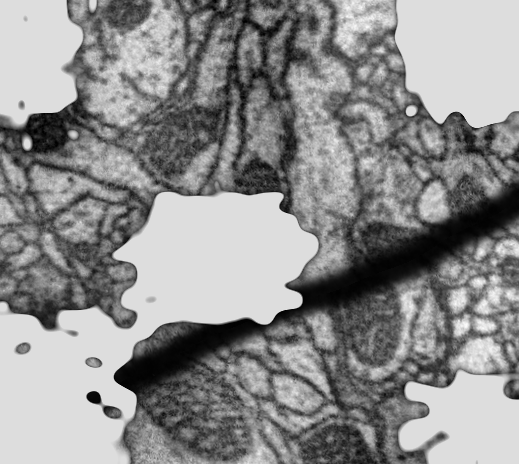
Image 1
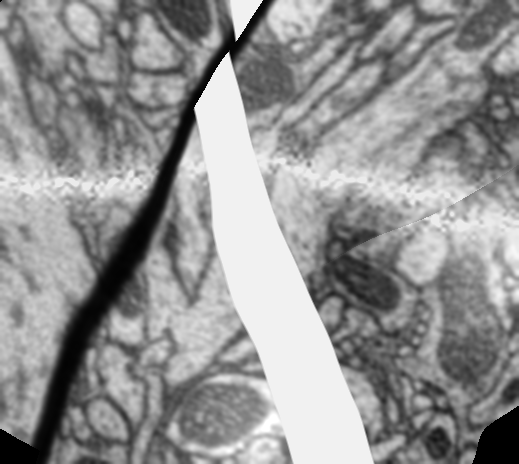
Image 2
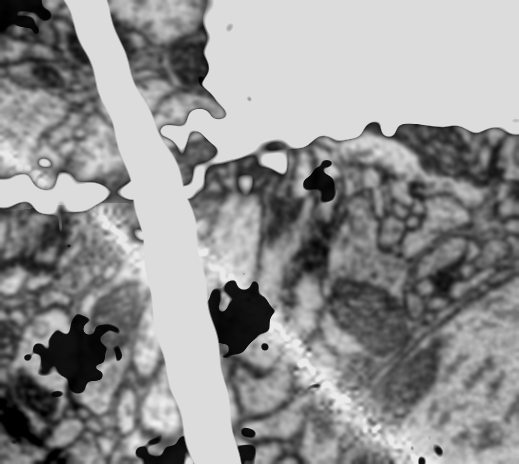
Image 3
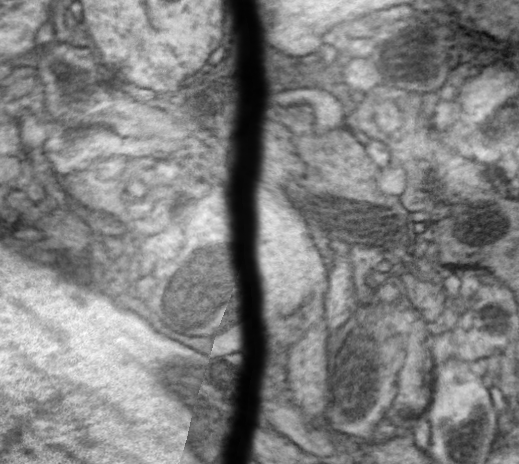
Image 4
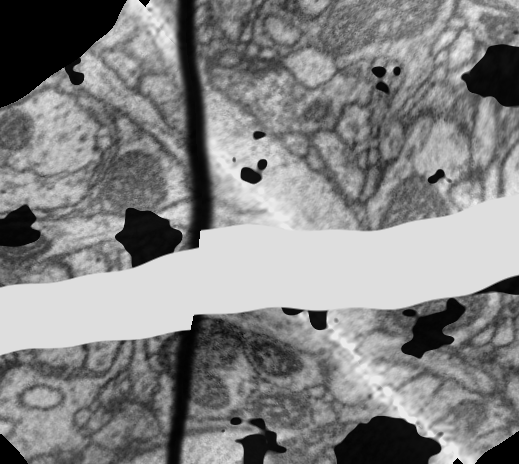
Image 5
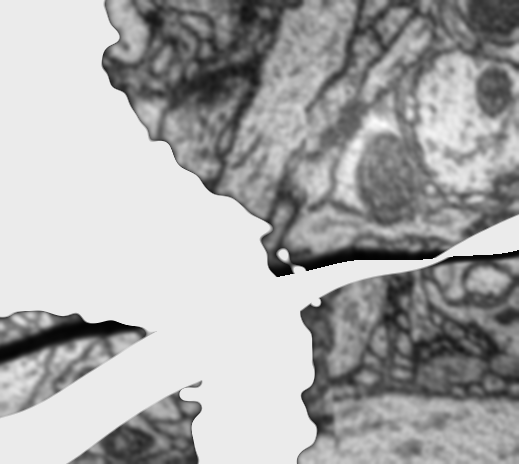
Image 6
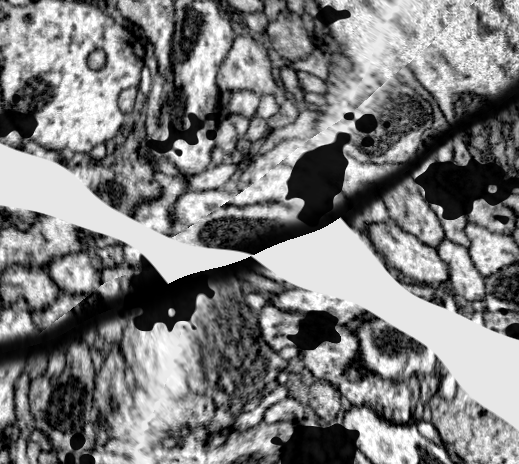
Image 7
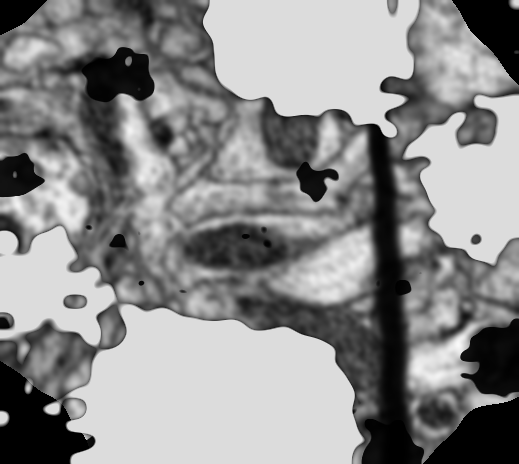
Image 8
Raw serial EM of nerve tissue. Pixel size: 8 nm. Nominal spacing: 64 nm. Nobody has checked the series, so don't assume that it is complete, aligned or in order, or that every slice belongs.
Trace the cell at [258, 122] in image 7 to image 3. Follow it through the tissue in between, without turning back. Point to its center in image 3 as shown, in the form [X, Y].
[391, 230]

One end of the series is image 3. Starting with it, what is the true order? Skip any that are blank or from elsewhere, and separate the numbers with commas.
3, 8, 7, 4, 1, 2, 5, 6

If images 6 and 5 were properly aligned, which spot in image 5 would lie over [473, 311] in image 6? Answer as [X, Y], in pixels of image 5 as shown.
[78, 385]

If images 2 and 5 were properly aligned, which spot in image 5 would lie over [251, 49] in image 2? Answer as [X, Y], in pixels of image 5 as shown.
[94, 190]

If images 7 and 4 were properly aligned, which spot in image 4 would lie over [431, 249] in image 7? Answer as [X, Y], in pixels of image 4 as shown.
[291, 400]

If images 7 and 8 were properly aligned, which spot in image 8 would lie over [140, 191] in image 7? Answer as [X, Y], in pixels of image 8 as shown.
[134, 223]

